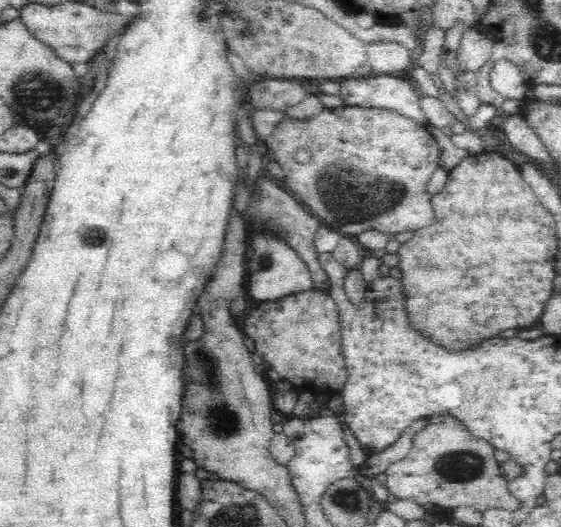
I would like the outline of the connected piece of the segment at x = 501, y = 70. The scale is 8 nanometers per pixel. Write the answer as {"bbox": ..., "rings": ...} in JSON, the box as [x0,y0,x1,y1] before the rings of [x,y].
{"bbox":[490,59,528,101],"rings":[[[500,59],[498,63],[494,63],[492,73],[490,73],[490,83],[492,83],[492,89],[498,91],[498,95],[504,101],[508,99],[524,101],[524,95],[528,91],[524,85],[522,73],[510,59]]]}

